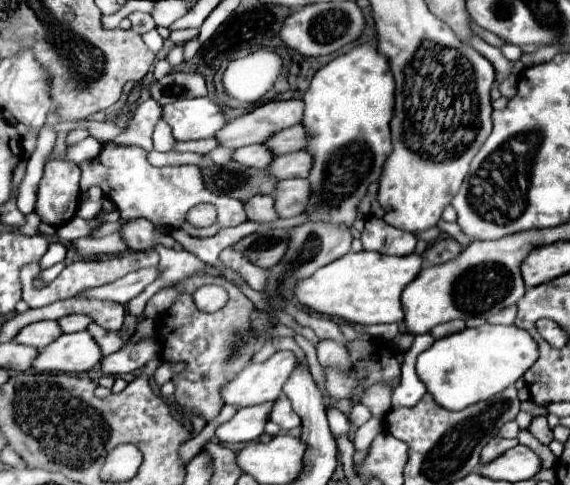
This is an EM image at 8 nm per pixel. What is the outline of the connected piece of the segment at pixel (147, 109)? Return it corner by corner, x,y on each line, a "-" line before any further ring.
149,98
147,102
139,104
139,108
135,110
125,134
115,138
113,142
117,142
117,144
135,144
135,146
141,146
147,152
151,152
153,150
153,126
161,118
161,114
163,114
163,108
159,106
159,102

